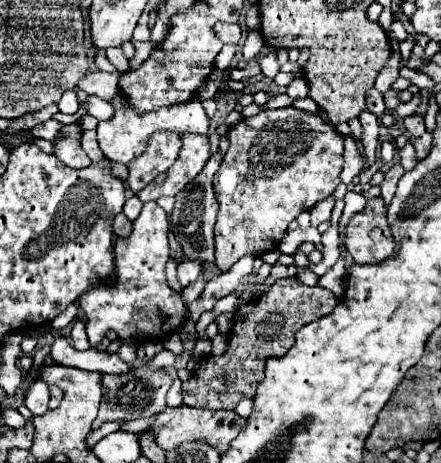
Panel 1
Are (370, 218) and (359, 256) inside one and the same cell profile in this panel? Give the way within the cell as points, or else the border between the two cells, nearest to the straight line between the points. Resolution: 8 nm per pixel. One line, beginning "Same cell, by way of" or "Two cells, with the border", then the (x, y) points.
Same cell, by way of (363, 241), (360, 255)

